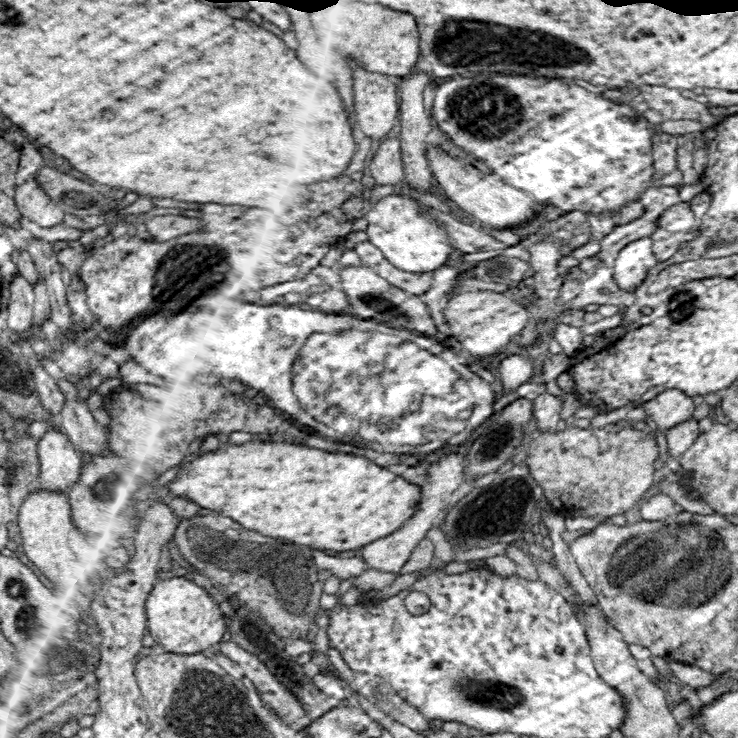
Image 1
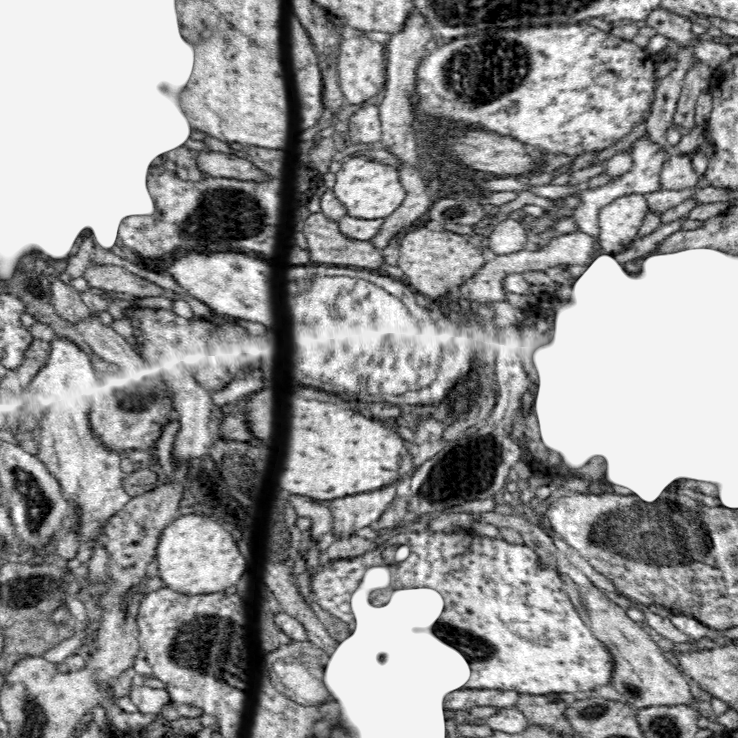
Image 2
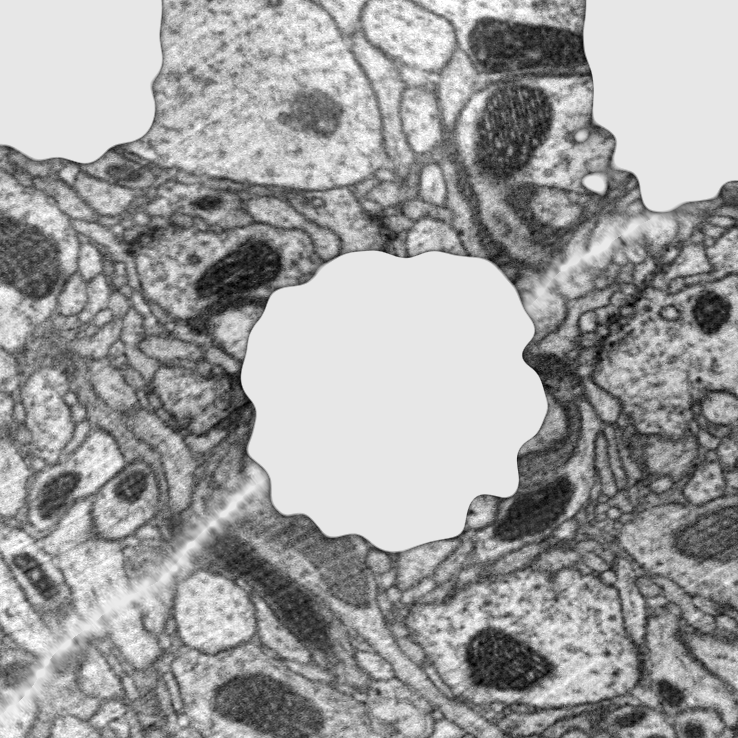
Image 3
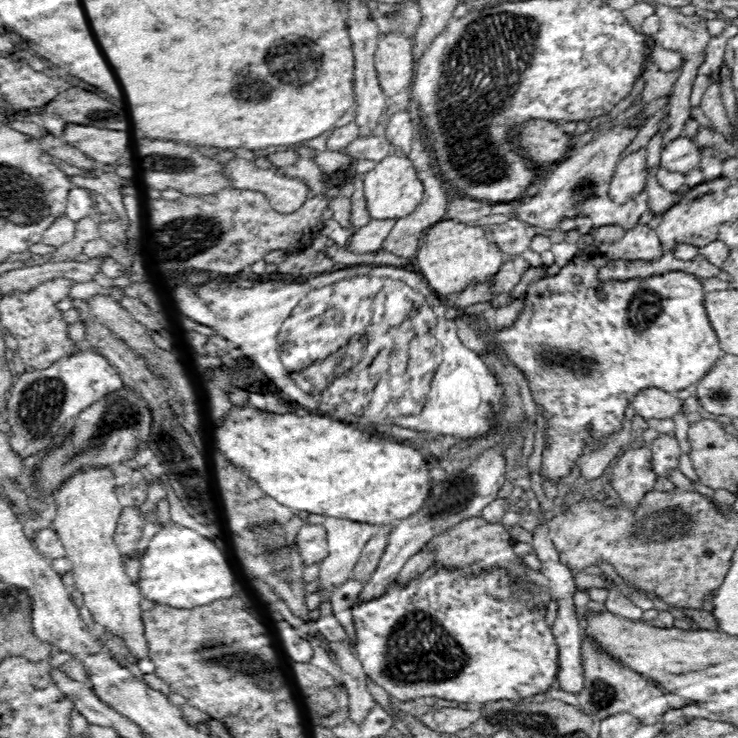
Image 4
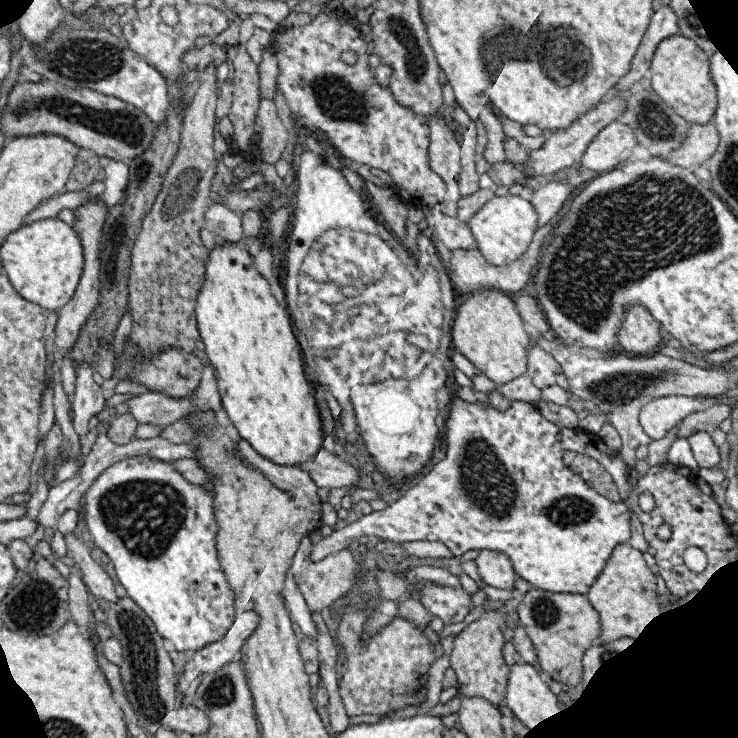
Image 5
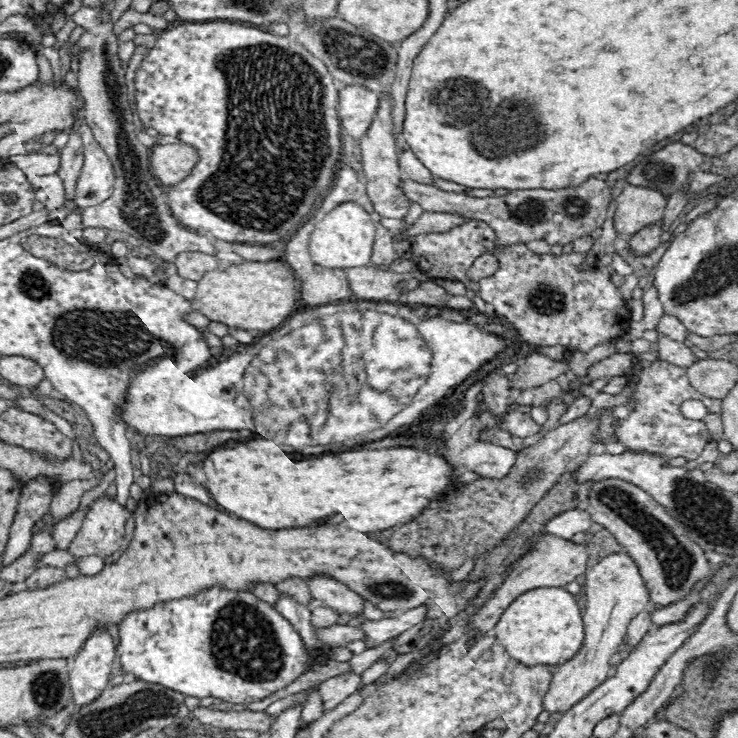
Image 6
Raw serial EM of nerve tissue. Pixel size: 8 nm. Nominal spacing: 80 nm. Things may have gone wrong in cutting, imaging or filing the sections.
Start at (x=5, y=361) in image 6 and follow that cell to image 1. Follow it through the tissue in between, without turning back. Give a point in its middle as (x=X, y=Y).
(x=669, y=407)

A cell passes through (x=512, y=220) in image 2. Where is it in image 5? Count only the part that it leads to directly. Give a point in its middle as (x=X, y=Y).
(x=542, y=369)

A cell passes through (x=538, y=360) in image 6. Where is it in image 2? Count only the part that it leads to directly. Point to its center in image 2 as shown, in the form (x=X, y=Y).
(x=114, y=279)

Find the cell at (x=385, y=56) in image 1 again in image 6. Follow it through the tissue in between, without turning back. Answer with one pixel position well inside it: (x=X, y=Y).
(x=389, y=12)

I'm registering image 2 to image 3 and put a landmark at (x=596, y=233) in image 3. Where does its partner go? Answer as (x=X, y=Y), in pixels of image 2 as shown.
(x=563, y=186)

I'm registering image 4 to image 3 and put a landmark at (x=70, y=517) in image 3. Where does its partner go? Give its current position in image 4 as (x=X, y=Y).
(x=61, y=427)

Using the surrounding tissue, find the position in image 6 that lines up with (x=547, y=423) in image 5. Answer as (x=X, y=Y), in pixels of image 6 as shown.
(x=141, y=282)

